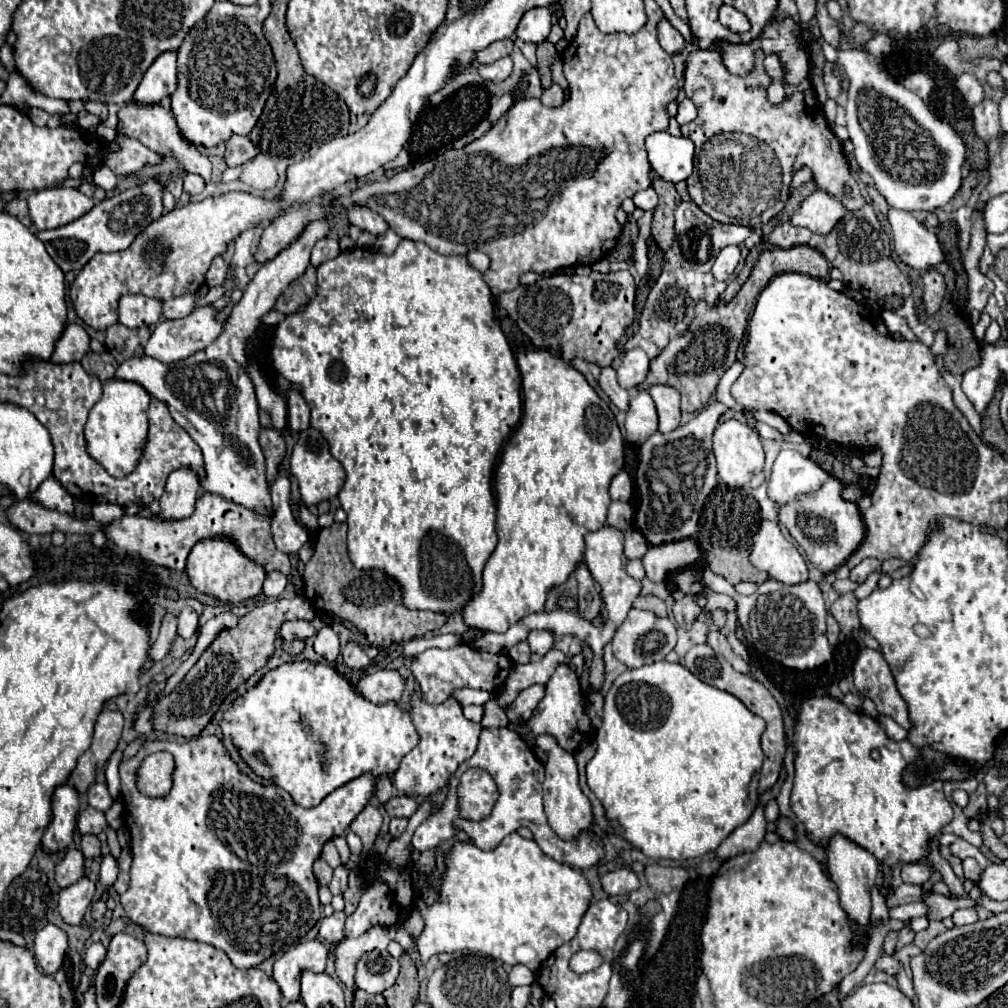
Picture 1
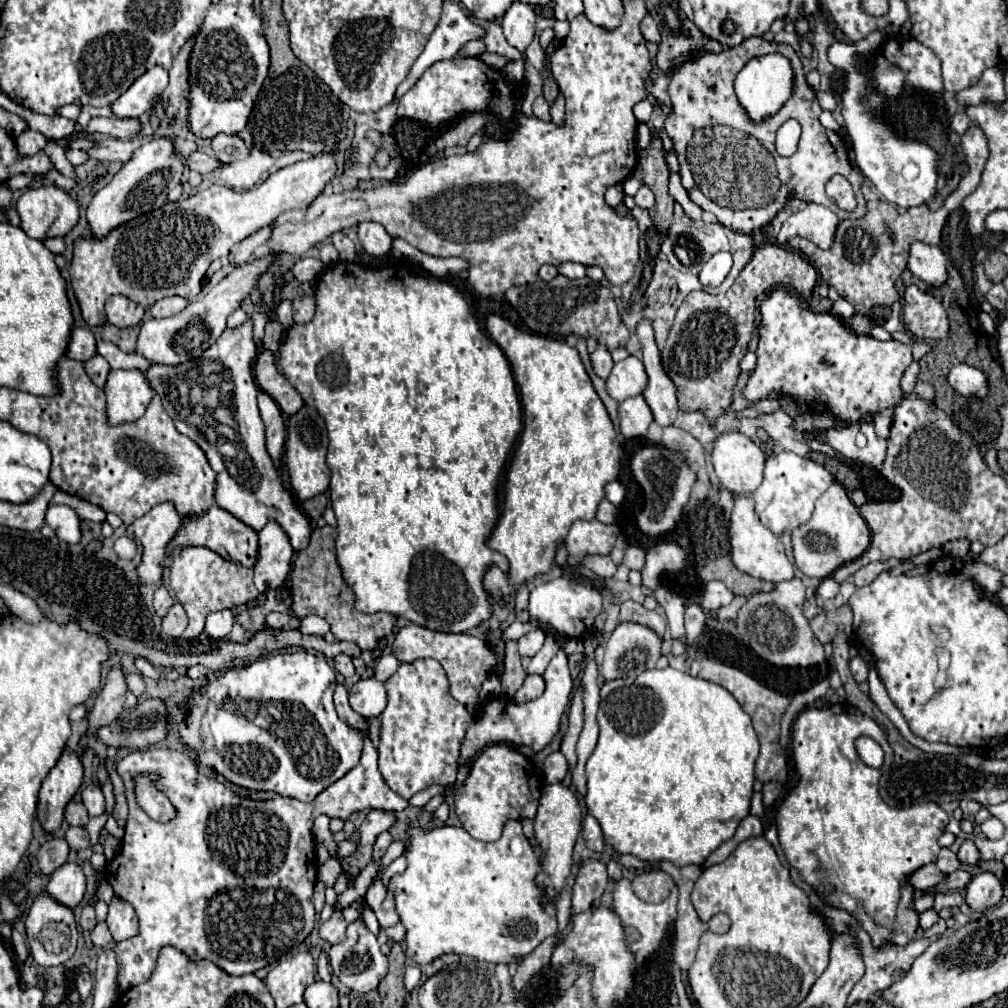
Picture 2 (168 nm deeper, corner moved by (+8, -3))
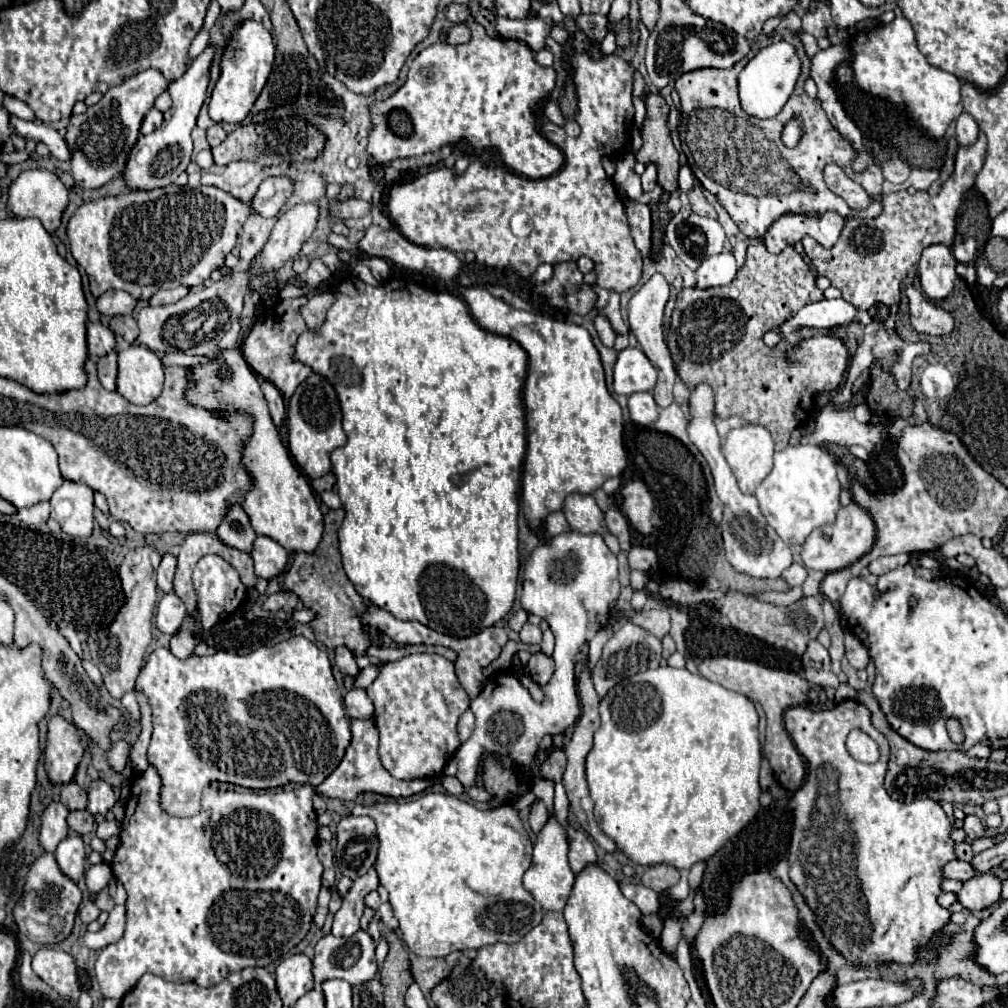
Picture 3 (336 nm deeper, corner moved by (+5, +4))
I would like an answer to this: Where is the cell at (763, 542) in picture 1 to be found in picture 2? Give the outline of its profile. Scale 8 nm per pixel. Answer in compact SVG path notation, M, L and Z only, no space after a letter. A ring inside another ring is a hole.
M736 497L734 511L730 517L730 545L732 545L732 563L740 571L772 583L788 581L794 577L794 567L784 553L784 545L780 537L772 535L772 531L768 531L768 527L760 523L750 497Z

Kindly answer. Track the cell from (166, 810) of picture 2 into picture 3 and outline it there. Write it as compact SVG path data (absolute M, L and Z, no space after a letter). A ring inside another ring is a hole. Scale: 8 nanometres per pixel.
M293 636L251 654L191 654L185 660L175 658L167 648L157 648L145 660L145 666L137 676L135 690L147 694L153 710L153 734L147 760L161 776L161 802L165 806L163 810L171 816L195 816L199 812L201 792L213 780L245 788L277 788L291 782L319 786L337 768L351 738L349 720L343 712L341 692L333 678L327 652L303 636ZM219 736L233 736L229 738L233 748L227 748L227 744L223 744L227 738L223 740Z

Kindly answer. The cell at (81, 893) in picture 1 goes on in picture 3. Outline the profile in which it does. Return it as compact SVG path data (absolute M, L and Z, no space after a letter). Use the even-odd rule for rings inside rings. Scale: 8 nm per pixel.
M67 836L59 842L57 850L55 850L55 858L61 866L61 870L71 878L71 880L79 880L83 876L85 870L85 846L83 846L83 838L81 836Z

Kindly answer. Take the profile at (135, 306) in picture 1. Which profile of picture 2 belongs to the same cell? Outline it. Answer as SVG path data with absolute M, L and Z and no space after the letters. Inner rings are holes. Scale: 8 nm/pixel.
M112 295L106 301L106 311L108 311L108 323L112 323L120 329L138 325L146 313L144 307L140 307L138 303L130 301L124 295Z

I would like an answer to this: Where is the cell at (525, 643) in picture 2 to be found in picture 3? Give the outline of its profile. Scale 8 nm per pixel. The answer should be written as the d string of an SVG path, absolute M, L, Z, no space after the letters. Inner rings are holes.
M525 624L519 632L519 638L523 644L539 644L541 642L541 630L539 626L533 626L533 624Z

